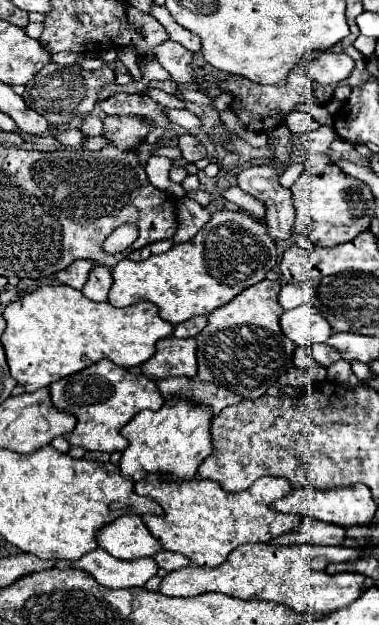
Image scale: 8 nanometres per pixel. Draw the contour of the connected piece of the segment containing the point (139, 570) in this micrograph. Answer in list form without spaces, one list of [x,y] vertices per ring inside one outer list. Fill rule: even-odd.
[[[96,548],[90,554],[72,562],[72,568],[80,568],[94,576],[94,580],[106,588],[134,588],[144,586],[152,576],[158,574],[158,564],[152,558],[140,558],[134,562],[122,562]]]

